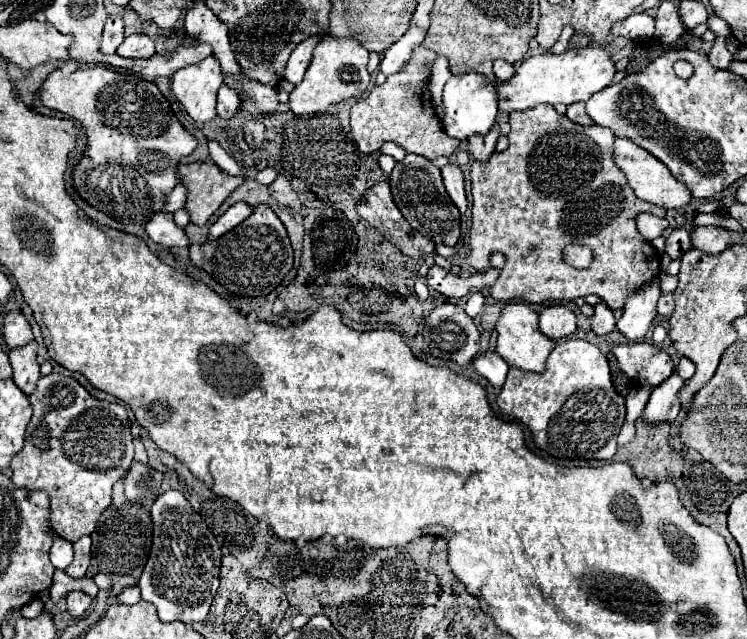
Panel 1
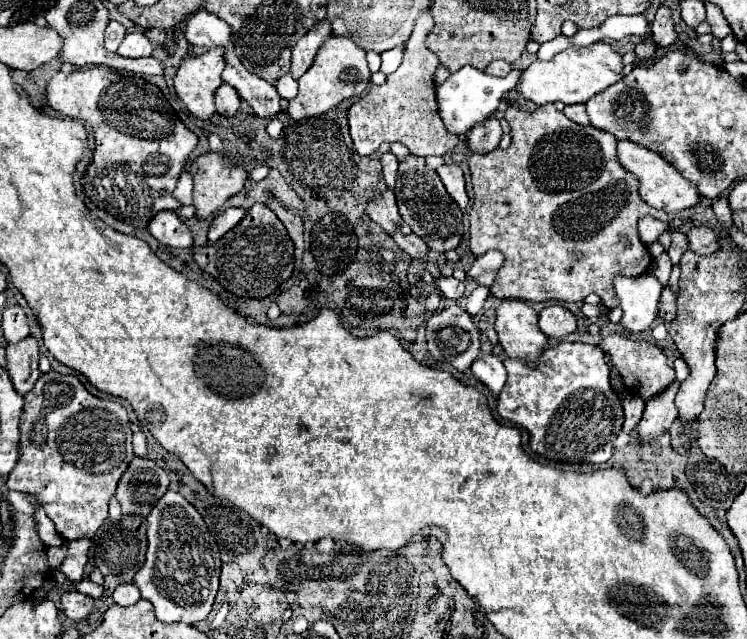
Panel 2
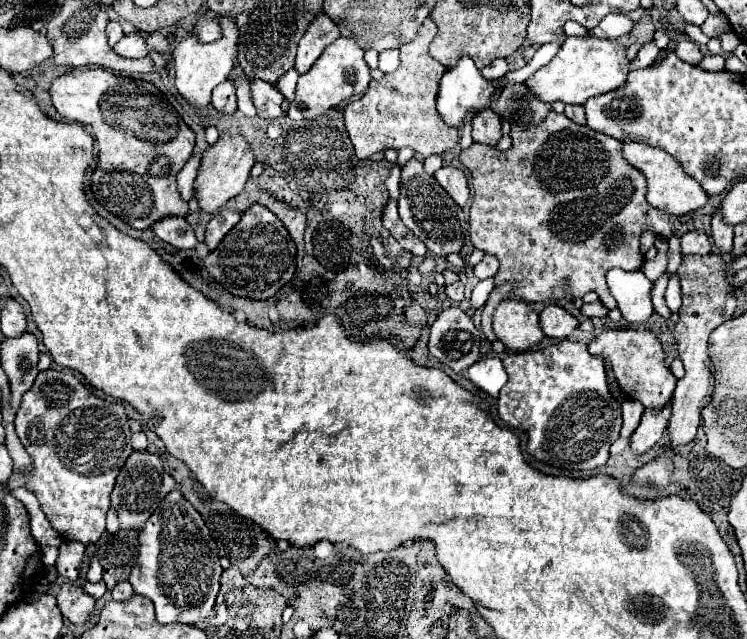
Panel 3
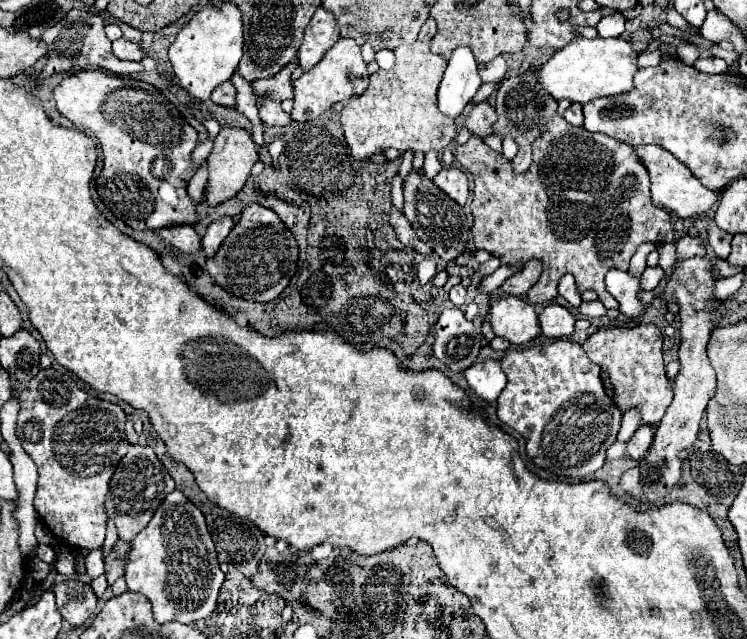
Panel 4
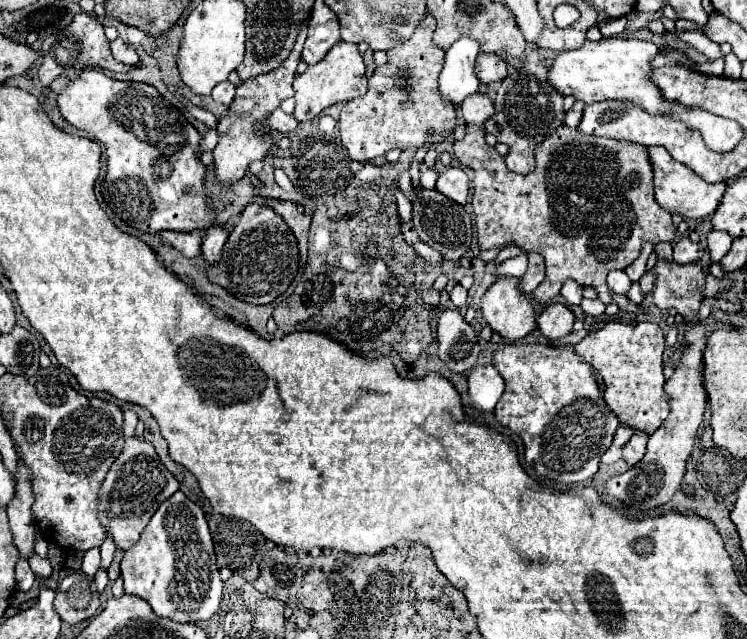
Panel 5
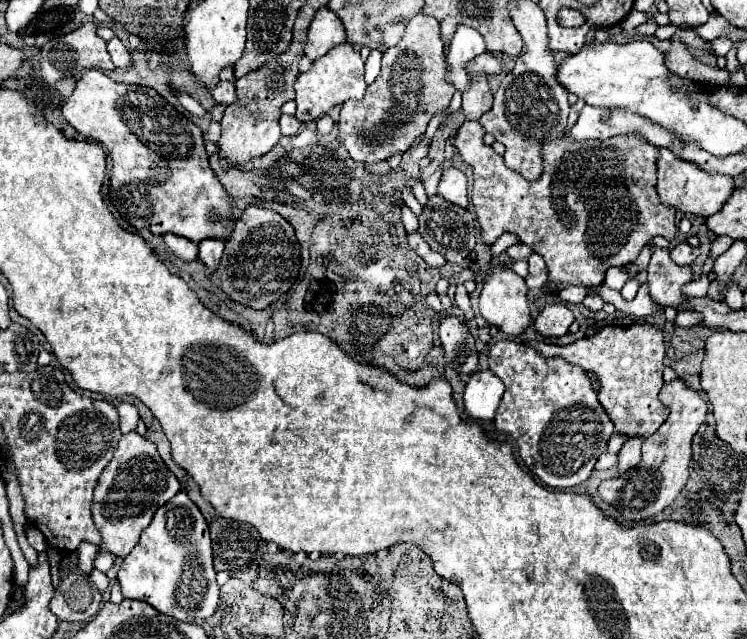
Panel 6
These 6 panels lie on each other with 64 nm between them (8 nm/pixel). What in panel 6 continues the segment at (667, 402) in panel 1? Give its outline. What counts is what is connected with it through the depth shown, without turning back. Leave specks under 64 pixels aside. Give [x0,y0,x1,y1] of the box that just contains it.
[618,438,640,472]

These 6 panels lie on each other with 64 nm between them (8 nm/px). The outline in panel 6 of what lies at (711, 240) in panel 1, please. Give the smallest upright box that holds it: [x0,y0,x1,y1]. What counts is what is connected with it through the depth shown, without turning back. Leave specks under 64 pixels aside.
[670,242,700,264]

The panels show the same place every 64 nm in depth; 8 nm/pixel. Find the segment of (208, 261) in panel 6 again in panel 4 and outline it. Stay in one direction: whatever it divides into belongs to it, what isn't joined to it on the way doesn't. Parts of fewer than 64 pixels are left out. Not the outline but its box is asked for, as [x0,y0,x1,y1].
[202,218,234,258]

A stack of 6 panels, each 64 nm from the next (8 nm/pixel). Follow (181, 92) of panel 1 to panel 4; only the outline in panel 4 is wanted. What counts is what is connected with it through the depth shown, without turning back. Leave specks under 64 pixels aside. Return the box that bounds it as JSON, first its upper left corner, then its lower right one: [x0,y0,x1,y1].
[170,4,244,100]

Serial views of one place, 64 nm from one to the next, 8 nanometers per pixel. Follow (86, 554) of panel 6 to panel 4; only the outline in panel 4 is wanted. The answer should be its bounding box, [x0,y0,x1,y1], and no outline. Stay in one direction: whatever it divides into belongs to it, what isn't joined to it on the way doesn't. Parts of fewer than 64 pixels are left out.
[84,550,104,580]

